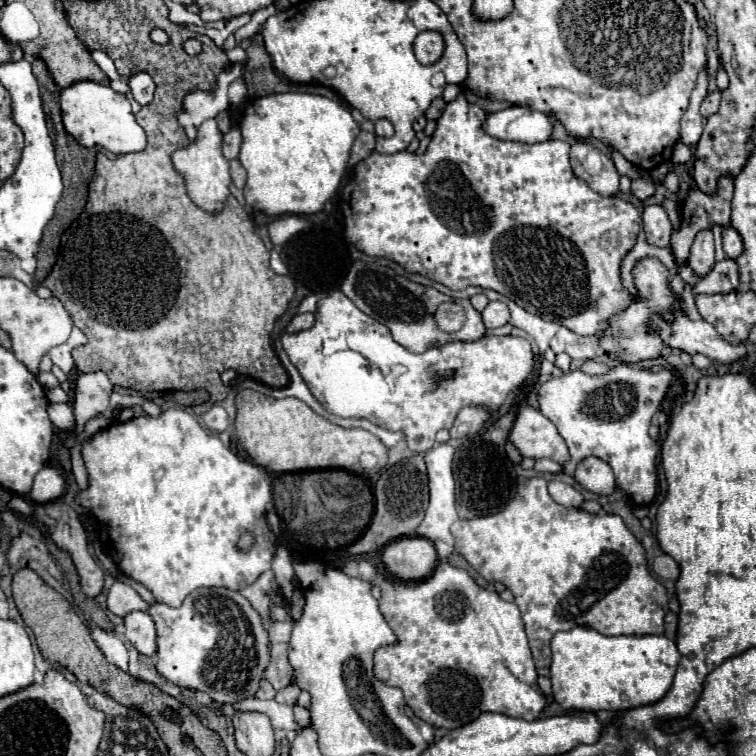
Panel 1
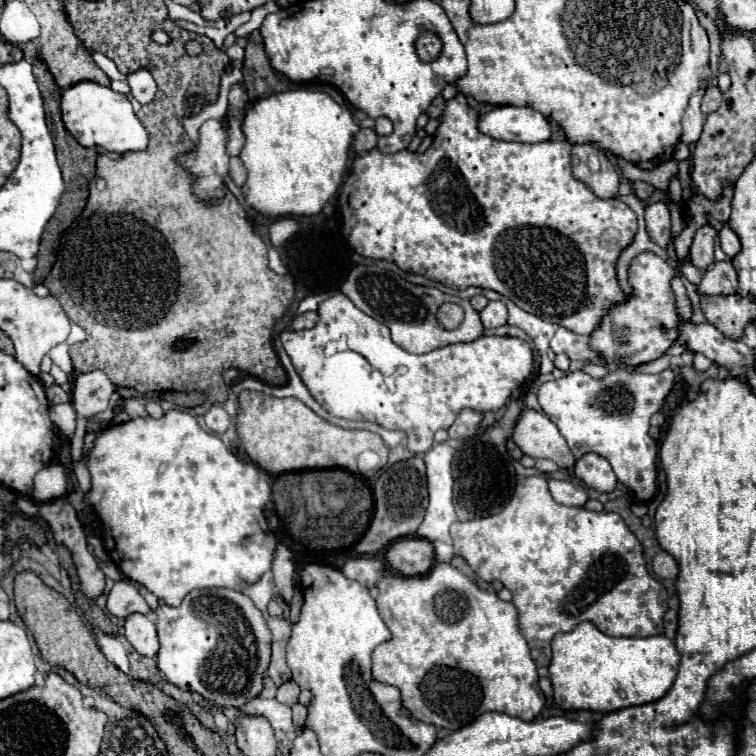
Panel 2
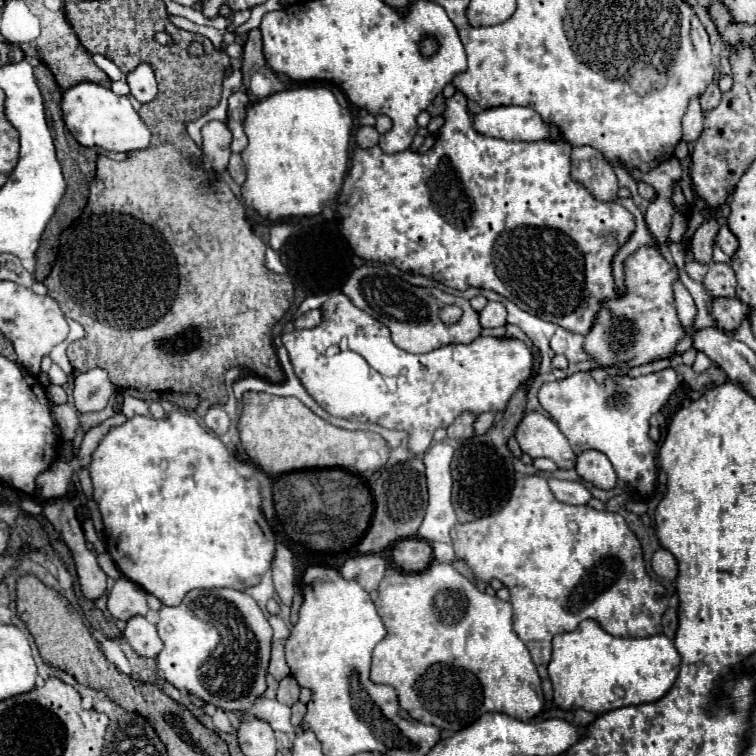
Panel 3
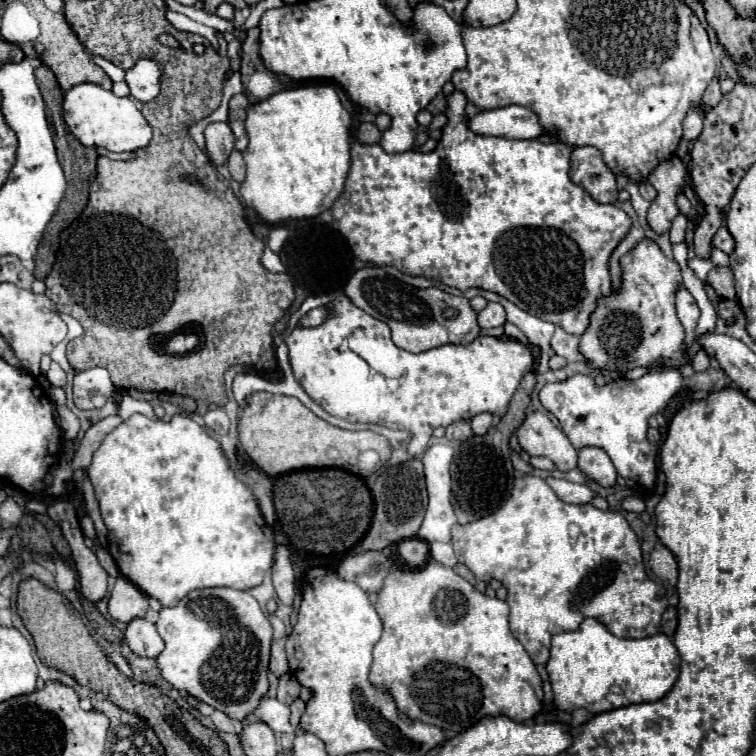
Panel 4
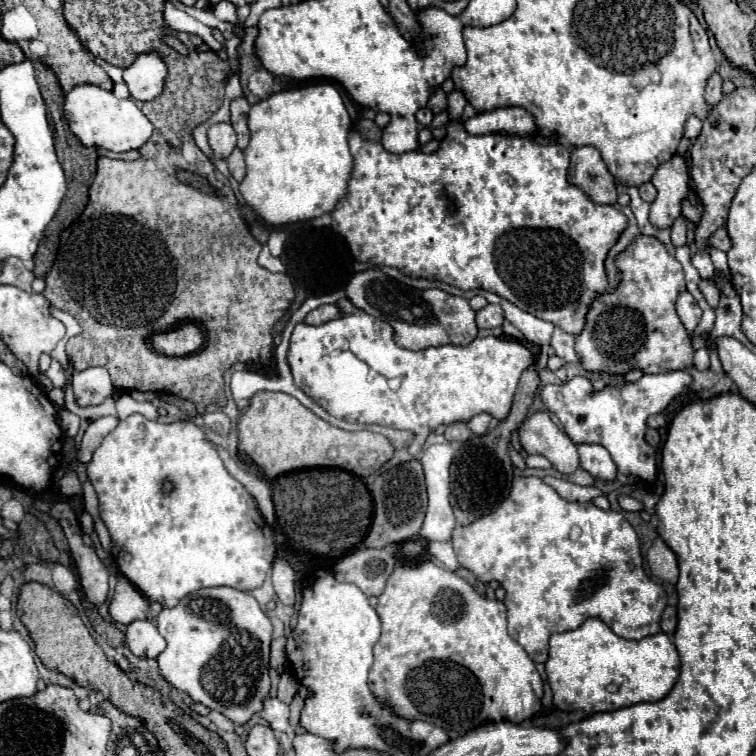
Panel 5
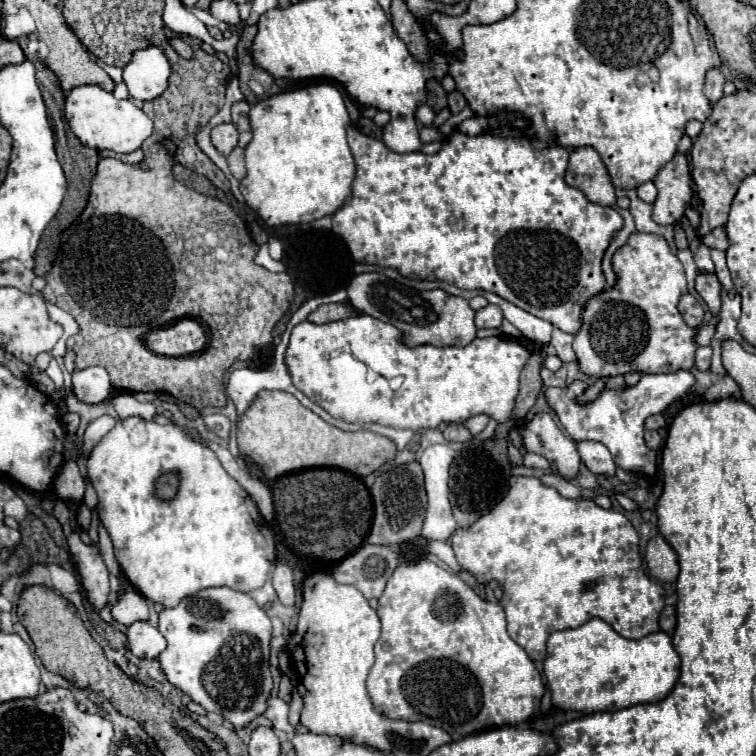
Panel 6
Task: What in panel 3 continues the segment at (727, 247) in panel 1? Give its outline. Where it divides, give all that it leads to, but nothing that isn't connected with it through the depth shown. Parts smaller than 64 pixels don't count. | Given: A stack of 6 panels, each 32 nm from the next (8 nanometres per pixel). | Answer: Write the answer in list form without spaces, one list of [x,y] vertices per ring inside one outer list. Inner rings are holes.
[[[726,224],[720,226],[720,232],[718,232],[718,236],[716,236],[716,244],[718,244],[718,246],[722,248],[722,252],[728,254],[728,256],[734,256],[734,252],[738,250],[738,240],[736,240],[736,236],[730,232],[730,228],[728,228]]]

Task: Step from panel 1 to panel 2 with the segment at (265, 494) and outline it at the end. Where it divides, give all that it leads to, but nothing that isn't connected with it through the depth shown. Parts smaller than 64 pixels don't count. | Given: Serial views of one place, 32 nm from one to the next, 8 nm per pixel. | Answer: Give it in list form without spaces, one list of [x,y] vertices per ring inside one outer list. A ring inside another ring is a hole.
[[[171,409],[164,412],[162,418],[132,418],[124,424],[112,424],[108,426],[92,444],[88,450],[86,466],[92,476],[92,488],[84,494],[84,500],[94,508],[102,522],[102,542],[114,564],[122,570],[124,576],[130,580],[146,586],[162,604],[168,606],[180,606],[184,596],[192,592],[194,588],[232,588],[232,590],[244,590],[246,586],[254,584],[264,572],[270,570],[274,551],[276,550],[276,532],[278,531],[279,518],[276,524],[270,524],[270,517],[266,517],[264,511],[273,508],[271,501],[271,487],[264,478],[262,470],[252,462],[240,462],[216,434],[208,434],[200,428],[196,416],[188,410]]]

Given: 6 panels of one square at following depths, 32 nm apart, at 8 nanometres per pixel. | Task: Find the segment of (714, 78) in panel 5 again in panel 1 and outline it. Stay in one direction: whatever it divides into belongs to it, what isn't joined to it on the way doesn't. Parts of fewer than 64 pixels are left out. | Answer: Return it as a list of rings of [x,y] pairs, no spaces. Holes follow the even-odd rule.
[[[716,90],[714,94],[708,94],[708,96],[704,98],[704,102],[702,102],[702,106],[700,106],[700,114],[702,114],[704,118],[716,114],[716,112],[718,112],[718,104],[720,104],[720,92]]]

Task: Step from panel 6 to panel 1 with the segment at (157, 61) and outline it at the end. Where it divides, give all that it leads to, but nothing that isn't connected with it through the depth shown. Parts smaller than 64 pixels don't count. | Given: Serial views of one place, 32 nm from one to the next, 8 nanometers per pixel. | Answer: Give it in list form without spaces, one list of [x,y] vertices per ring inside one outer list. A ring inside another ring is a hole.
[[[140,72],[140,74],[134,74],[130,80],[130,92],[134,96],[134,100],[140,104],[140,106],[146,106],[152,102],[152,96],[154,96],[154,82],[152,78],[146,74],[146,72]]]

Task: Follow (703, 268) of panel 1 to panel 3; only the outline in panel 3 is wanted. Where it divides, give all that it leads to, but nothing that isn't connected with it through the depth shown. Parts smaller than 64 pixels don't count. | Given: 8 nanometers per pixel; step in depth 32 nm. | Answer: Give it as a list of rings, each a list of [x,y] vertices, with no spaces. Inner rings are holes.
[[[710,218],[696,230],[692,244],[690,244],[690,252],[696,262],[700,262],[700,264],[712,262],[712,248],[714,248],[714,238],[716,238],[718,228],[720,228],[720,224],[714,218]]]

